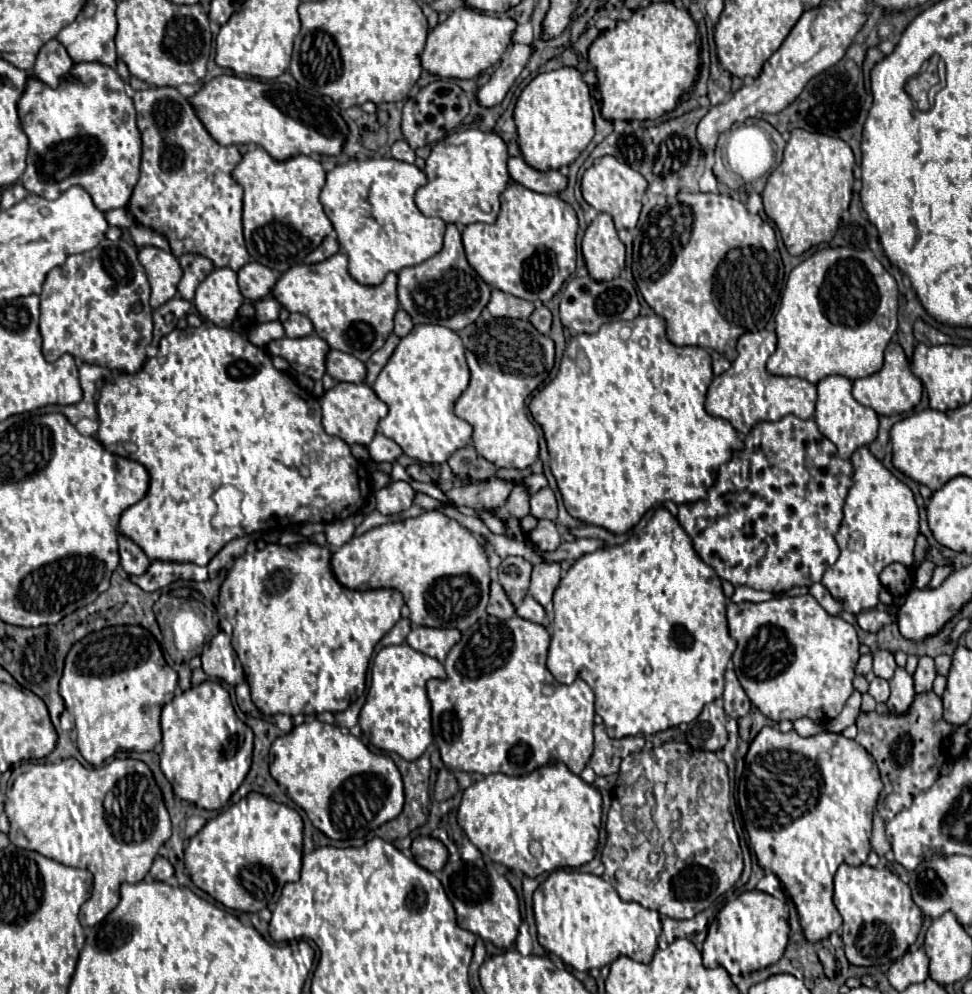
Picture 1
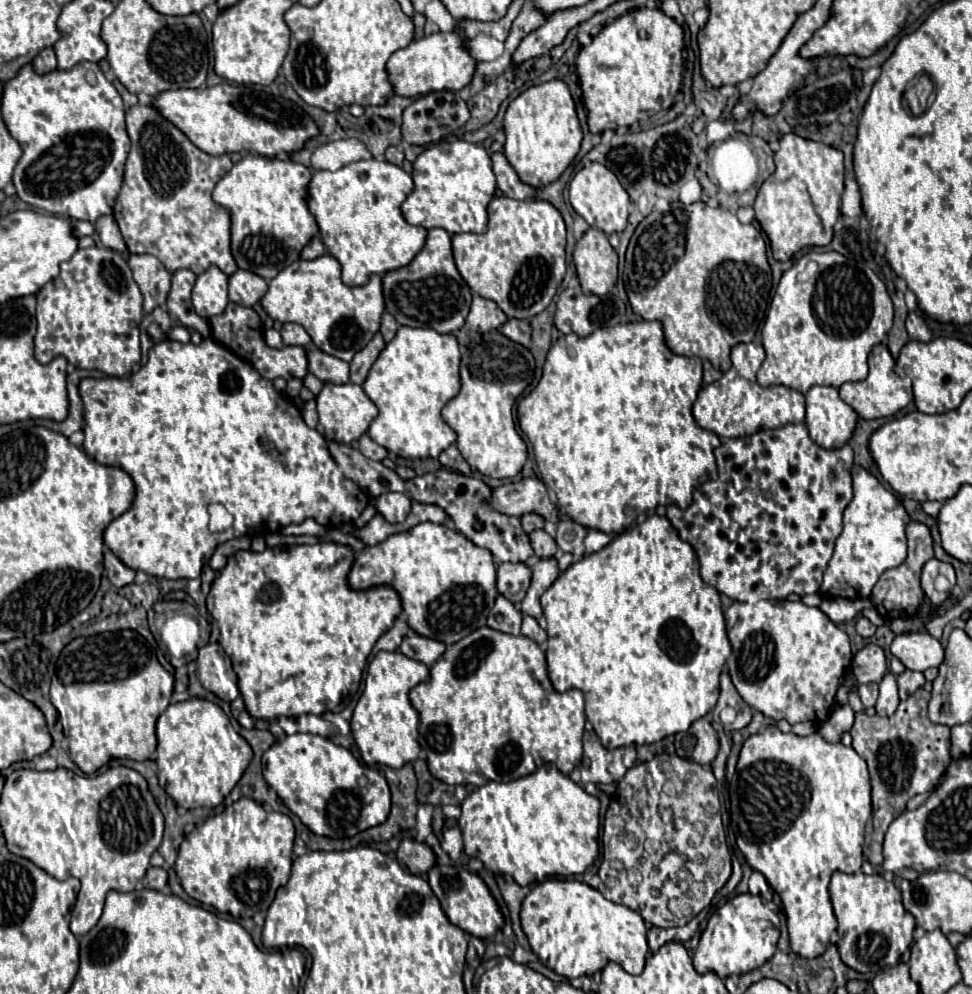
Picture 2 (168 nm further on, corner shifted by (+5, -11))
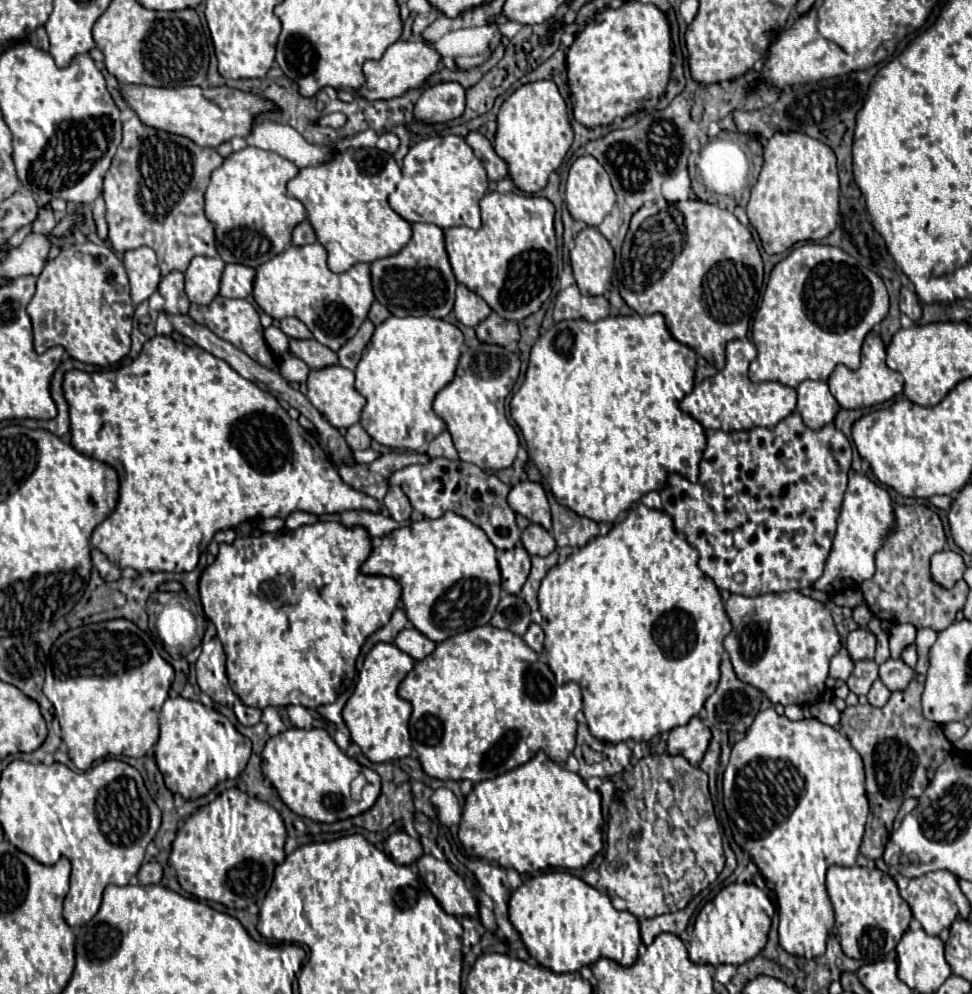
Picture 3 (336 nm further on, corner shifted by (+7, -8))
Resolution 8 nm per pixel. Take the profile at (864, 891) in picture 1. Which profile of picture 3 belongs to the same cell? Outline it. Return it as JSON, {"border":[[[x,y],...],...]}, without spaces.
{"border":[[[830,867],[826,873],[826,889],[836,913],[836,929],[842,951],[864,963],[886,959],[896,949],[898,939],[910,925],[912,913],[908,903],[900,897],[894,879],[876,867]]]}

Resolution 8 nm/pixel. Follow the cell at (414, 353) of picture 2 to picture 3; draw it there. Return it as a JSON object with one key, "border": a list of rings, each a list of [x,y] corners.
{"border":[[[390,317],[376,327],[372,341],[356,367],[356,389],[366,397],[360,425],[384,447],[418,451],[444,431],[444,421],[432,411],[436,393],[456,373],[464,337],[458,327],[434,317]]]}

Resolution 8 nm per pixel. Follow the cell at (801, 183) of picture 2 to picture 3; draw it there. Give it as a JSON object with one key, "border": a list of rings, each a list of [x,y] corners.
{"border":[[[774,133],[764,149],[764,167],[746,207],[768,255],[784,253],[800,241],[820,241],[838,223],[838,169],[834,151],[804,133]]]}

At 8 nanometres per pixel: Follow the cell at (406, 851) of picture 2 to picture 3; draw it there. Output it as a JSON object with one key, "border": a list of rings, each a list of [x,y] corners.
{"border":[[[398,831],[390,835],[384,843],[384,851],[398,863],[398,865],[412,865],[422,857],[422,843],[412,839],[406,831]]]}

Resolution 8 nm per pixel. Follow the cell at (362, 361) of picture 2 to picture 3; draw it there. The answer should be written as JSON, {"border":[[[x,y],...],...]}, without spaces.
{"border":[[[364,321],[364,325],[360,327],[360,331],[338,351],[338,357],[340,357],[340,365],[354,371],[360,357],[362,357],[362,351],[366,349],[366,345],[370,343],[374,335],[374,323],[372,321]]]}

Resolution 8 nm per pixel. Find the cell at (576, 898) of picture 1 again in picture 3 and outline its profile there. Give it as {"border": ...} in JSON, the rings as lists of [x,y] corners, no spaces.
{"border":[[[550,871],[542,873],[540,877],[526,879],[510,897],[510,921],[514,929],[520,933],[530,957],[536,959],[542,967],[552,969],[554,973],[580,971],[584,965],[592,965],[600,957],[630,967],[638,959],[638,947],[642,945],[640,925],[632,913],[616,911],[612,901],[604,893],[564,871]]]}

